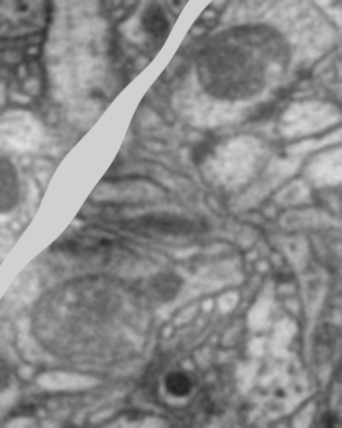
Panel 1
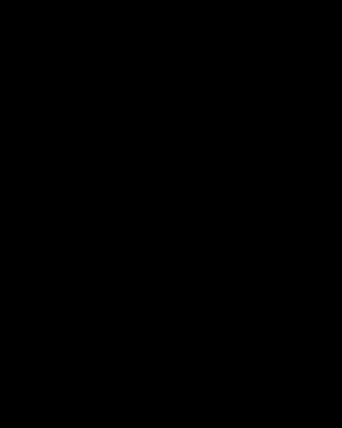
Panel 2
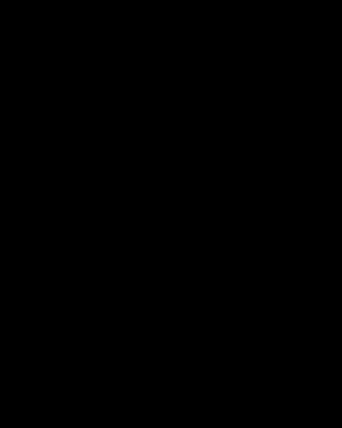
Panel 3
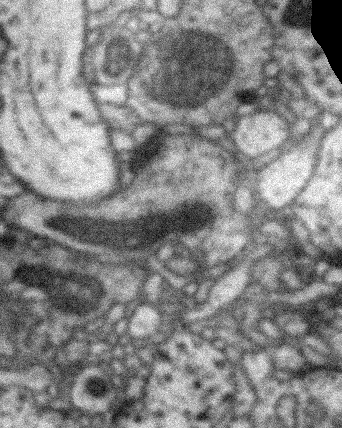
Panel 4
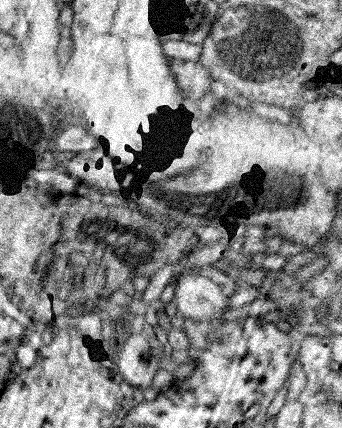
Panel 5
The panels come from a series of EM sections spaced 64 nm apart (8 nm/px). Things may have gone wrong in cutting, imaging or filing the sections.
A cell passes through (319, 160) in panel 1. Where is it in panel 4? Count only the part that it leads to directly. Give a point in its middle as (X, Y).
(278, 182)

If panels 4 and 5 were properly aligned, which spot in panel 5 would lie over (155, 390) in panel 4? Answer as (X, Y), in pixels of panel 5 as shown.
(207, 381)

